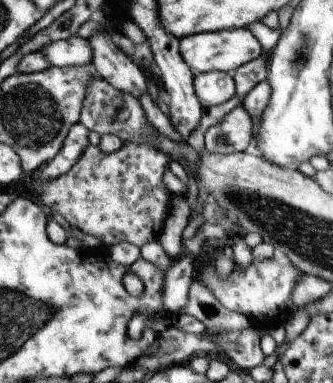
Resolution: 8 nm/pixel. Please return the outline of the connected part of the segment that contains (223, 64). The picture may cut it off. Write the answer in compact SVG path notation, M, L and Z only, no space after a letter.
M245 28L196 33L180 39L180 46L181 55L195 76L210 71L233 73L242 65L261 57L264 52L261 41Z

